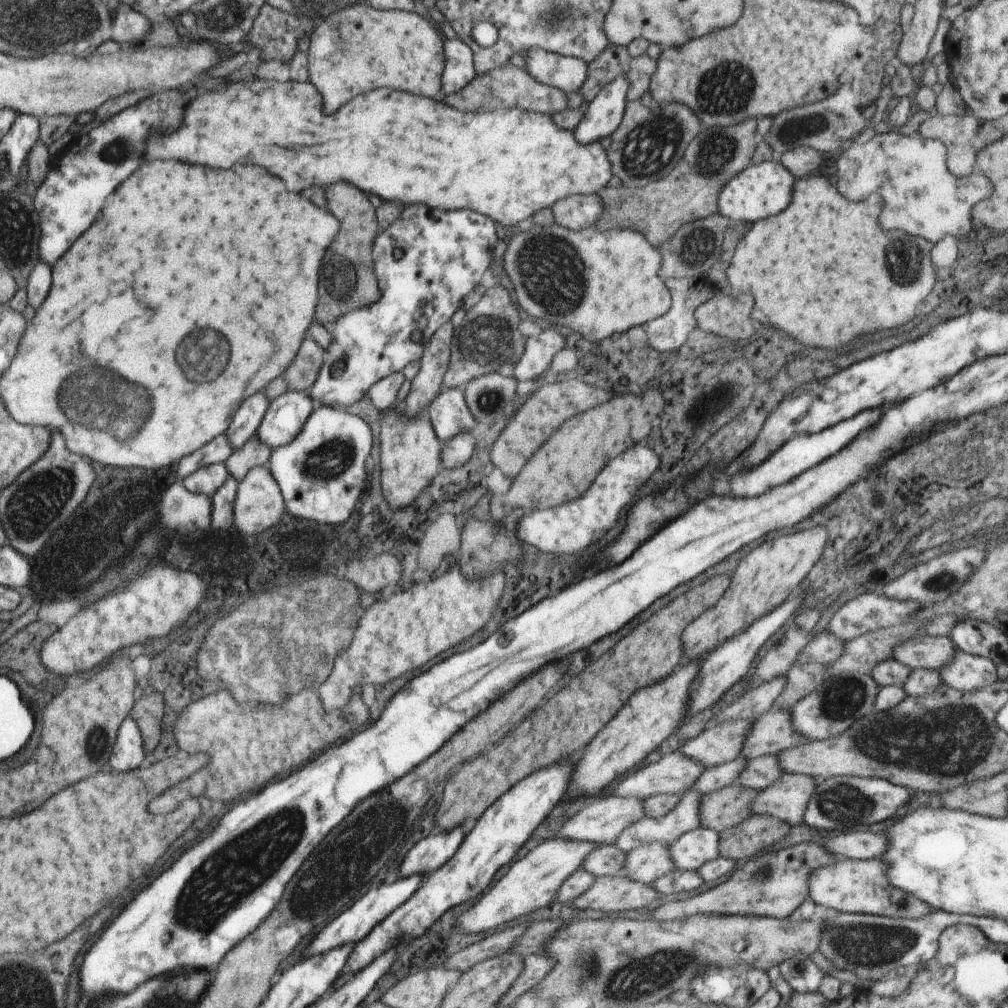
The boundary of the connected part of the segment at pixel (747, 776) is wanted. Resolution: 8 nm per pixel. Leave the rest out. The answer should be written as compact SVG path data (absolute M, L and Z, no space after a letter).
M764 755L747 760L747 764L738 776L736 783L744 788L760 791L771 786L776 778L784 774L779 765L778 755Z

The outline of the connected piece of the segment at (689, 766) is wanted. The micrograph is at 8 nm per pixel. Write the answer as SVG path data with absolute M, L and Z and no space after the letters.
M677 750L632 776L622 778L610 796L639 799L662 793L683 796L706 769L705 764L693 761Z

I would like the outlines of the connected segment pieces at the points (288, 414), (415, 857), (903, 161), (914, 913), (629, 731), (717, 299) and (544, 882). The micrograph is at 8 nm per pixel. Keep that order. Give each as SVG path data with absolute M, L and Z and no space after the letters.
M288 390L271 400L270 408L258 430L260 442L270 446L271 450L292 442L302 431L315 407L308 392L296 390Z
M456 827L451 831L435 830L424 839L418 841L408 850L399 868L399 878L405 879L414 875L428 876L438 870L456 854L468 831L467 827Z
M892 131L877 134L866 144L849 144L836 162L836 188L844 198L860 202L870 194L884 198L880 226L884 230L904 230L936 243L945 235L964 236L972 228L972 208L992 196L992 182L974 172L957 178L948 170L944 142L919 135L903 136Z
M880 858L842 859L830 866L820 866L808 876L808 892L813 902L826 906L830 912L847 912L871 915L884 915L892 918L916 920L936 909L926 902L896 890L886 878L886 866Z
M702 658L688 664L682 662L664 680L638 689L629 698L627 704L585 746L583 754L577 757L575 773L571 774L572 782L568 784L568 798L576 798L580 794L584 796L598 794L615 778L640 764L652 750L684 724L691 682L699 672L700 662Z
M715 289L716 294L697 306L695 317L698 328L732 340L746 340L758 325L751 320L755 300L749 293L732 297L727 291Z
M552 838L545 840L530 850L522 860L514 862L508 872L494 884L491 892L483 894L480 901L464 912L458 918L460 933L486 932L494 930L502 924L508 924L520 916L526 916L538 908L548 906L553 902L562 883L578 868L582 868L582 862L590 852L594 852L599 844L592 842L576 842L564 840L564 838Z

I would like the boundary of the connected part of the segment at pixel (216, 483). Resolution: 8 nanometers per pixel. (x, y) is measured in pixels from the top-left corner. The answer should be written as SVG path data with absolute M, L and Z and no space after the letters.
M225 463L212 464L198 468L186 476L182 482L186 490L212 497L227 483L228 471Z

